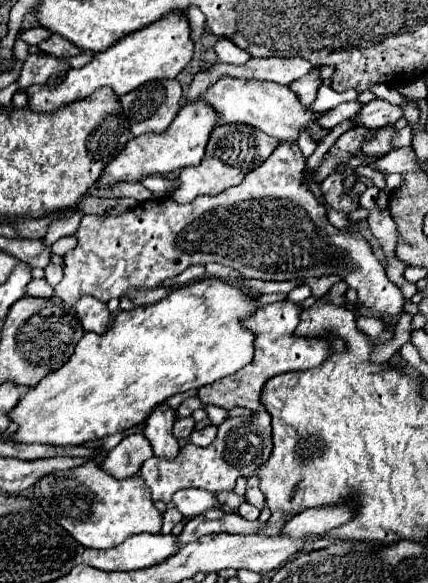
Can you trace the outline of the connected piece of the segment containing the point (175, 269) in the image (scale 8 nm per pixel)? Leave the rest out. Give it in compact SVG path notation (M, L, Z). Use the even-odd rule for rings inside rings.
M281 142L267 162L249 172L239 186L227 188L221 194L199 196L185 206L179 206L171 198L161 198L141 202L123 214L83 216L79 230L75 232L77 246L63 256L65 276L55 286L55 296L71 306L75 300L79 300L79 296L95 296L101 302L109 302L109 298L127 296L131 290L159 288L165 280L179 276L193 264L205 266L209 262L219 262L241 272L243 278L257 280L303 280L311 276L319 278L337 274L353 290L357 290L357 298L365 308L397 316L403 308L401 290L389 282L383 266L373 256L363 236L357 232L339 232L329 224L325 206L301 182L305 168L305 156L301 154L299 146L295 142Z

